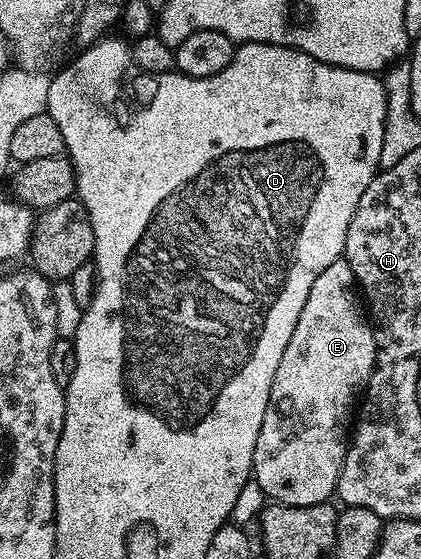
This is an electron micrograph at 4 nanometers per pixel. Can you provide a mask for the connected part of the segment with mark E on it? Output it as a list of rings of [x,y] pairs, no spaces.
[[[344,258],[331,262],[311,285],[311,294],[307,294],[299,322],[295,322],[295,331],[291,333],[291,342],[287,342],[287,350],[283,350],[283,358],[279,358],[279,370],[275,370],[275,382],[271,382],[267,414],[263,414],[263,426],[259,426],[259,438],[255,442],[251,473],[266,497],[278,504],[324,504],[337,491],[355,409],[369,383],[377,357],[373,325],[363,311],[354,284],[353,271]]]

